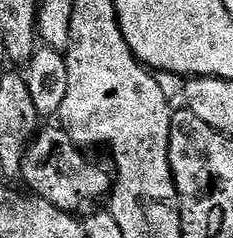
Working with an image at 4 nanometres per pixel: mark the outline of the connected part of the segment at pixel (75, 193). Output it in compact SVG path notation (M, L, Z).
M45 126L36 132L28 154L24 156L22 180L31 194L58 205L58 209L80 213L83 207L91 208L100 198L110 191L110 175L96 163L87 159L85 152L77 147L72 138L59 126Z

